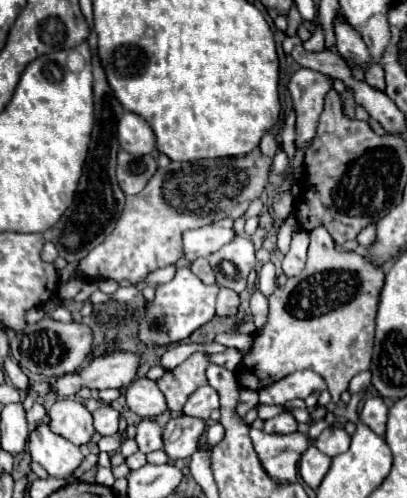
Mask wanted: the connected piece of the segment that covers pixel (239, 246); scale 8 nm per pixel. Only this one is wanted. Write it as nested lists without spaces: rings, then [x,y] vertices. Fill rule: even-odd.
[[[238,236],[234,242],[222,246],[218,252],[214,252],[208,260],[210,260],[210,266],[216,272],[218,284],[240,294],[246,288],[246,276],[250,274],[250,270],[256,264],[256,256],[254,254],[256,254],[254,244],[248,238],[242,238],[242,236]],[[222,260],[228,260],[228,262],[232,262],[236,266],[236,278],[234,280],[228,280],[222,274],[222,268],[220,268]]]

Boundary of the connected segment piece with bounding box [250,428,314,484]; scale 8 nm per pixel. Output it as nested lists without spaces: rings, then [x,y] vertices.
[[[250,430],[254,448],[266,472],[278,482],[296,482],[296,466],[304,450],[314,440],[302,432],[292,434],[266,434],[264,430]]]

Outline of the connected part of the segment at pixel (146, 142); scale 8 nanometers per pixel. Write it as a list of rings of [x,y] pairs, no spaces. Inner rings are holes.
[[[124,112],[118,122],[118,142],[122,150],[128,150],[136,156],[150,154],[156,148],[156,138],[148,122],[132,112]]]

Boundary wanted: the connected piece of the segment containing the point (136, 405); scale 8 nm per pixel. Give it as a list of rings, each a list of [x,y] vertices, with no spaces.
[[[138,378],[126,388],[126,404],[140,418],[156,418],[168,408],[156,382],[148,378]]]

